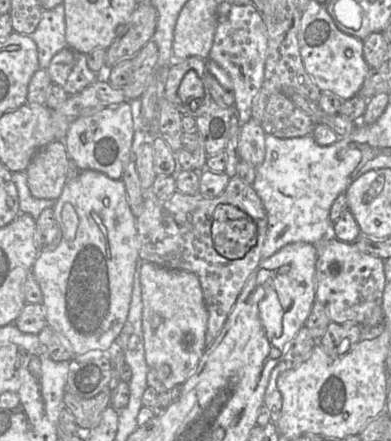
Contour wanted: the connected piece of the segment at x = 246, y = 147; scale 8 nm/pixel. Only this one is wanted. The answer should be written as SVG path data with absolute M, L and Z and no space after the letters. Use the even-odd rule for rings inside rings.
M250 119L241 126L238 150L240 160L258 167L265 157L265 138L260 122Z

